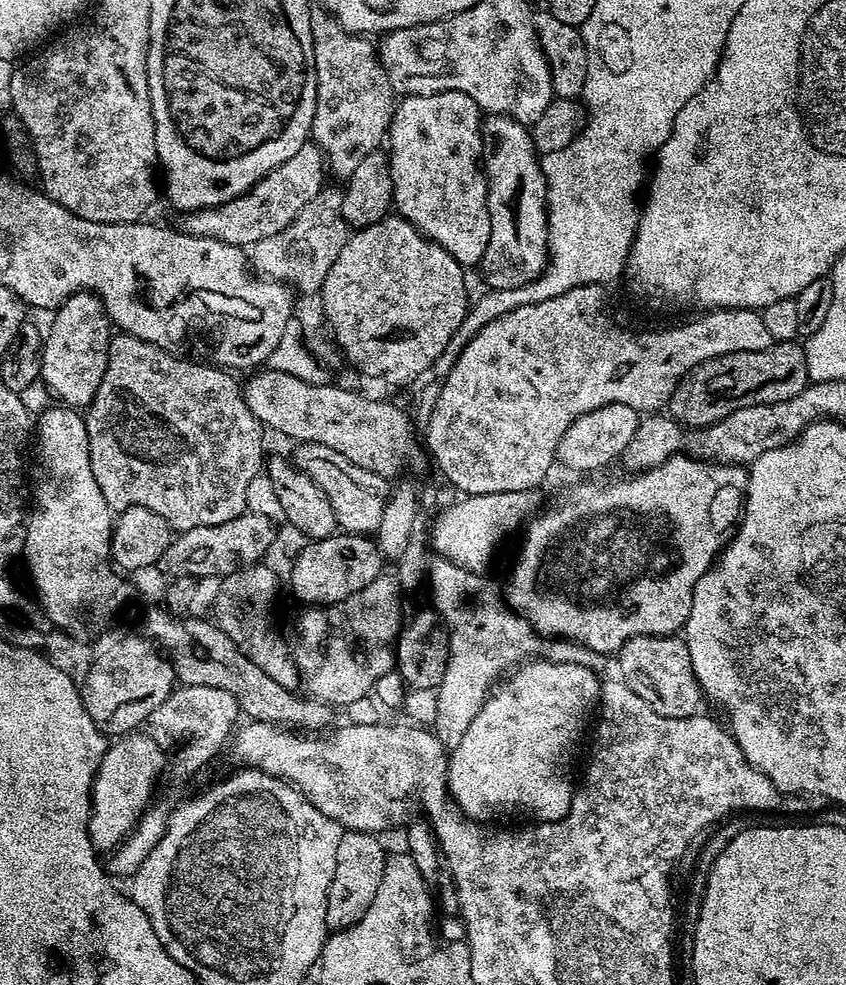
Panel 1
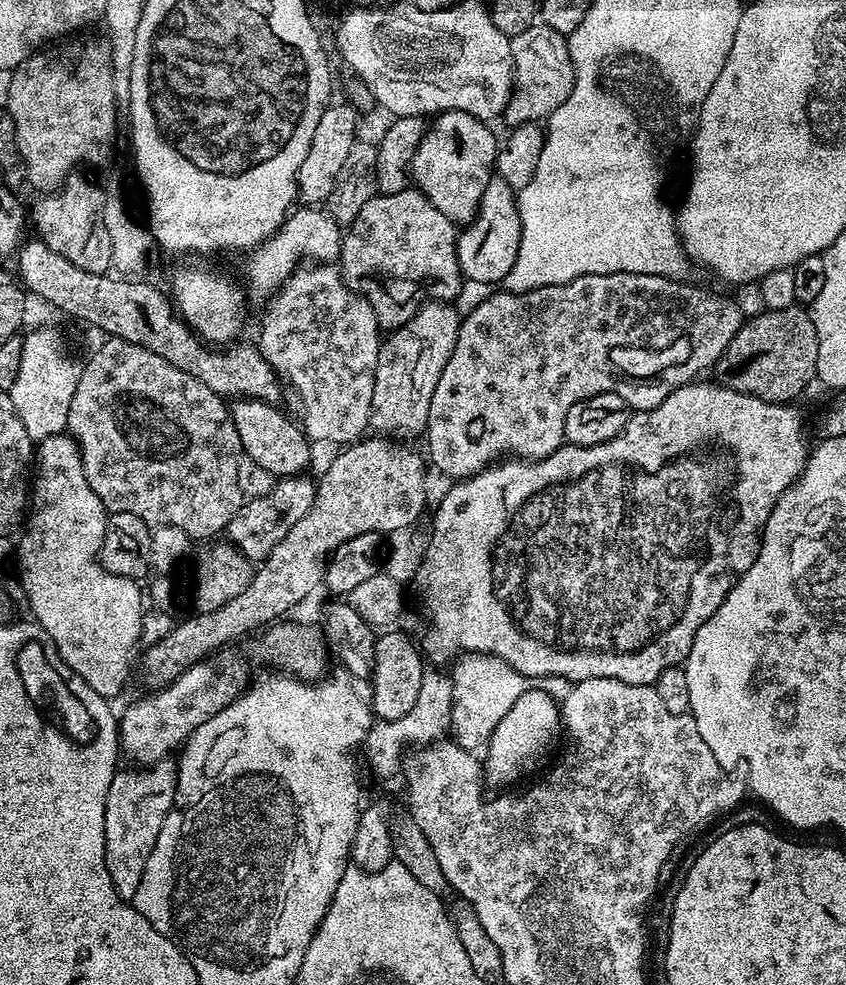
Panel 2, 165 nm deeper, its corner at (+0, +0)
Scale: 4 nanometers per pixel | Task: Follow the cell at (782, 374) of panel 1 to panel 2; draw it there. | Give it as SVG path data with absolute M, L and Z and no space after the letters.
M793 306L786 310L778 310L777 312L761 311L761 316L745 319L744 324L738 330L738 334L734 334L734 338L730 342L730 346L726 346L726 350L722 354L722 358L718 358L718 362L714 366L715 383L726 386L730 390L738 390L742 394L750 394L757 396L763 400L768 400L771 404L787 404L795 401L795 396L800 396L808 388L808 383L816 380L816 367L818 366L818 334L814 330L814 322L812 321L811 311L804 306Z

